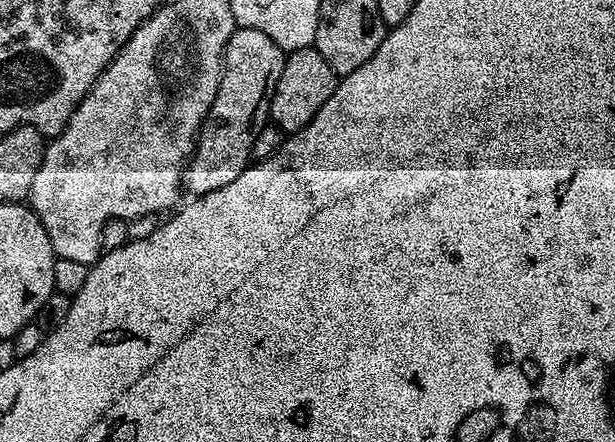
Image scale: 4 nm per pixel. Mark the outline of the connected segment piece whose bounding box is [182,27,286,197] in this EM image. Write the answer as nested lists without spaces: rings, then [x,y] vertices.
[[[237,27],[233,32],[230,42],[226,42],[224,72],[220,75],[218,92],[196,141],[194,155],[184,166],[182,188],[185,193],[192,192],[188,194],[193,197],[205,196],[210,190],[218,190],[218,186],[226,186],[226,182],[234,182],[234,178],[238,178],[238,174],[242,174],[242,170],[248,167],[252,160],[254,138],[258,138],[258,134],[270,120],[270,102],[274,86],[278,86],[278,78],[282,75],[285,55],[277,44],[270,42],[270,38],[262,34],[262,30]]]

